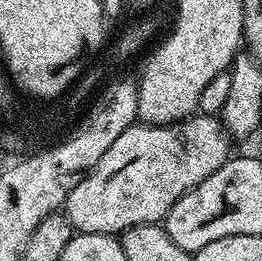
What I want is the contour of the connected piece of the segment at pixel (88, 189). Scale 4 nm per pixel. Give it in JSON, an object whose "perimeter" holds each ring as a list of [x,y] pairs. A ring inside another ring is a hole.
{"perimeter":[[[196,113],[179,123],[165,125],[136,122],[135,126],[125,129],[125,133],[121,133],[113,145],[109,145],[105,157],[101,157],[95,168],[67,194],[66,217],[72,228],[81,235],[118,236],[130,227],[141,226],[143,223],[162,224],[169,209],[180,197],[205,181],[209,173],[217,173],[217,169],[221,169],[221,165],[227,162],[232,154],[230,142],[232,140],[222,122],[213,115]]]}

